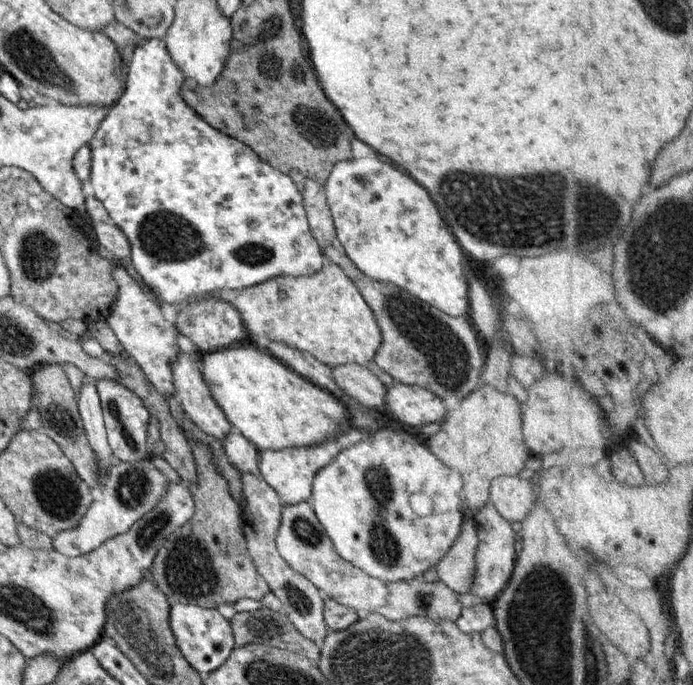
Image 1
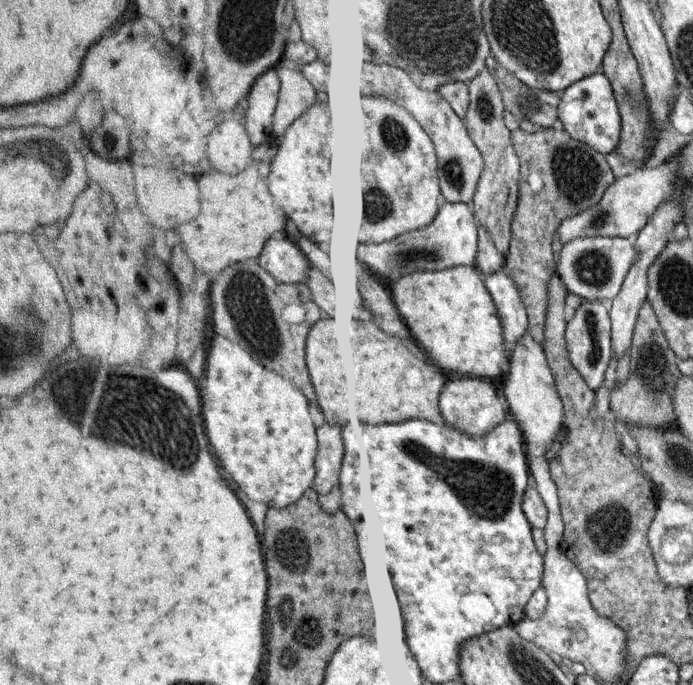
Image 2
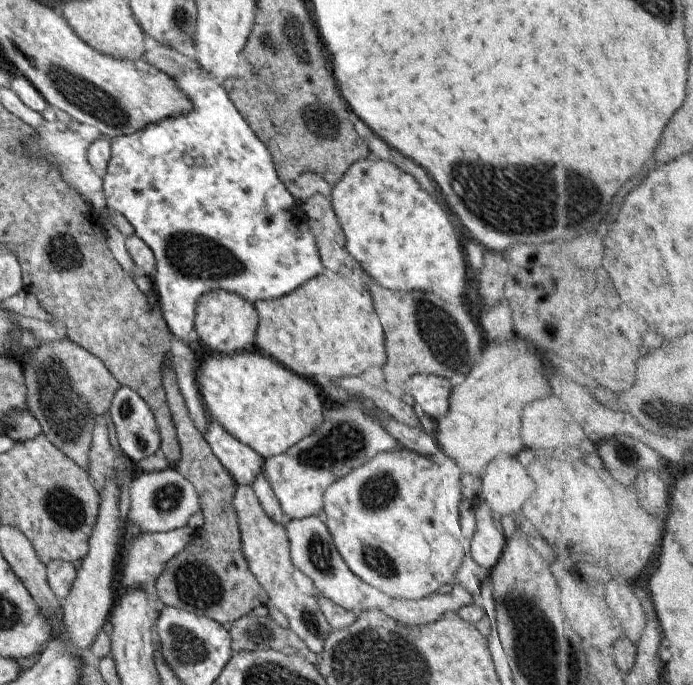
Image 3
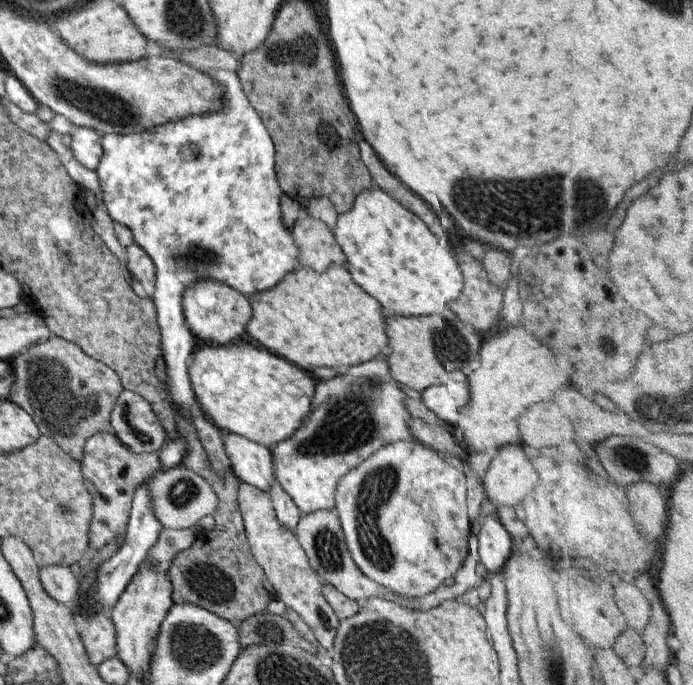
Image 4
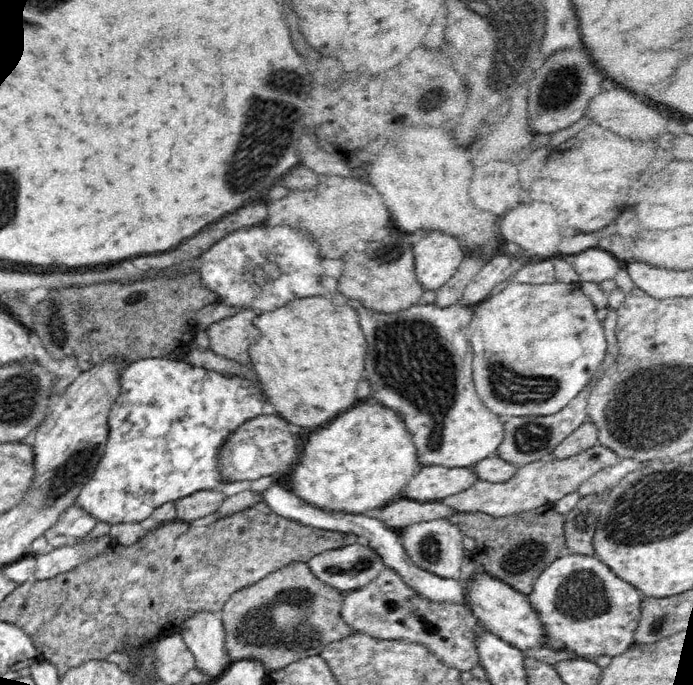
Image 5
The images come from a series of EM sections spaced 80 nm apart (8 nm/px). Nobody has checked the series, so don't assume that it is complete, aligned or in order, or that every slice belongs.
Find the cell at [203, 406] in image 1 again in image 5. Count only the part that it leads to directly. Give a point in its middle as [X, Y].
[431, 484]

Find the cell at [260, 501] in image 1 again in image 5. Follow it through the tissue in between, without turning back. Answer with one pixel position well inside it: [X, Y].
[534, 486]

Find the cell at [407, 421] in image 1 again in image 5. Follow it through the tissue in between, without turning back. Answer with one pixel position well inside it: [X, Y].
[437, 256]

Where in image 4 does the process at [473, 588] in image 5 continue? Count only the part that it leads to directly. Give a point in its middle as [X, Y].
[144, 604]

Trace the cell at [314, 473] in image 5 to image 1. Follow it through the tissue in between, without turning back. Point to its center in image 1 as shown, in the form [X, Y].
[276, 410]

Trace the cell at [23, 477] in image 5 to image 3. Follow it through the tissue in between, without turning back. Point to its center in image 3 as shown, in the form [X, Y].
[102, 19]

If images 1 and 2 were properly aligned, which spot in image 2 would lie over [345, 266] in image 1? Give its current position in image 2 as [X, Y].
[322, 413]

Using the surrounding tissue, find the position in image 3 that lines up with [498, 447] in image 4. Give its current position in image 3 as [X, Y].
[495, 454]

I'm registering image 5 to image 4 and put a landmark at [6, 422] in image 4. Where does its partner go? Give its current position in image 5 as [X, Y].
[296, 684]

